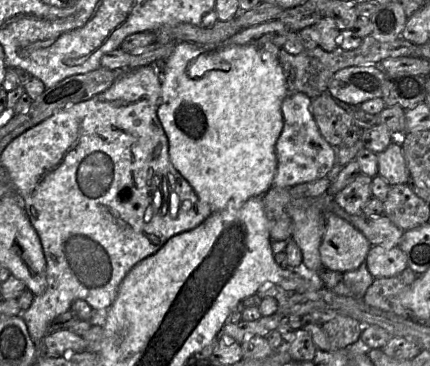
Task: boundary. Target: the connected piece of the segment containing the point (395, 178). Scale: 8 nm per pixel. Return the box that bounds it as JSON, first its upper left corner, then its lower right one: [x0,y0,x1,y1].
[378,140,410,186]

